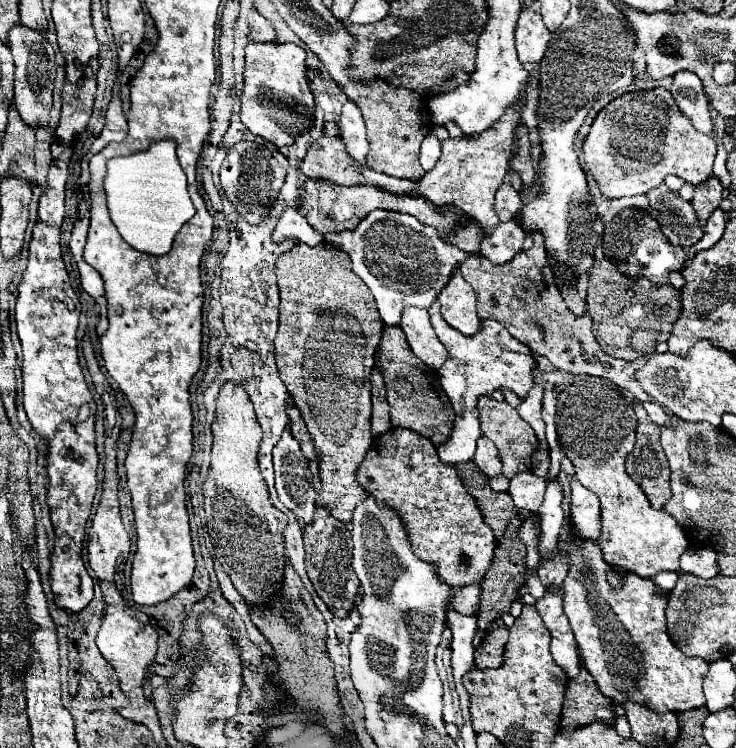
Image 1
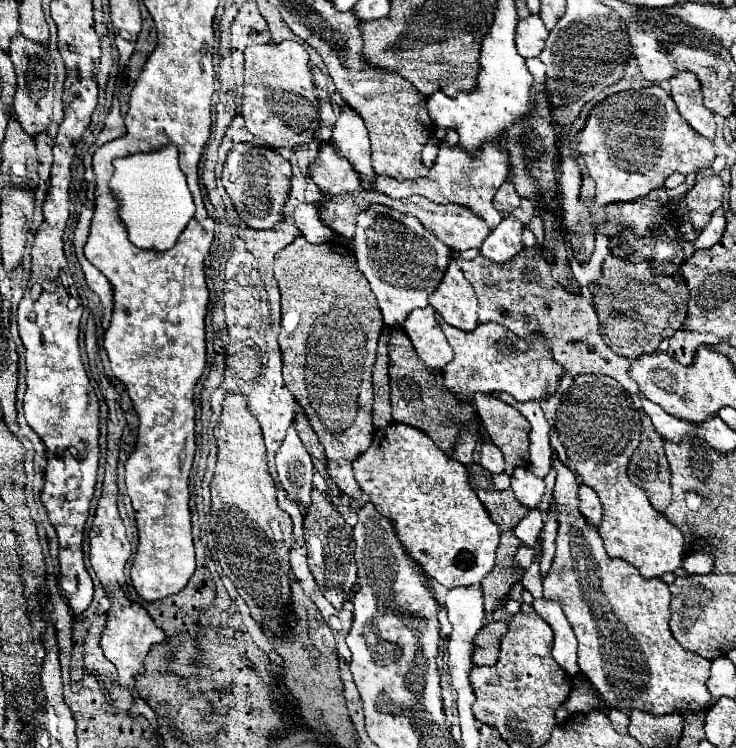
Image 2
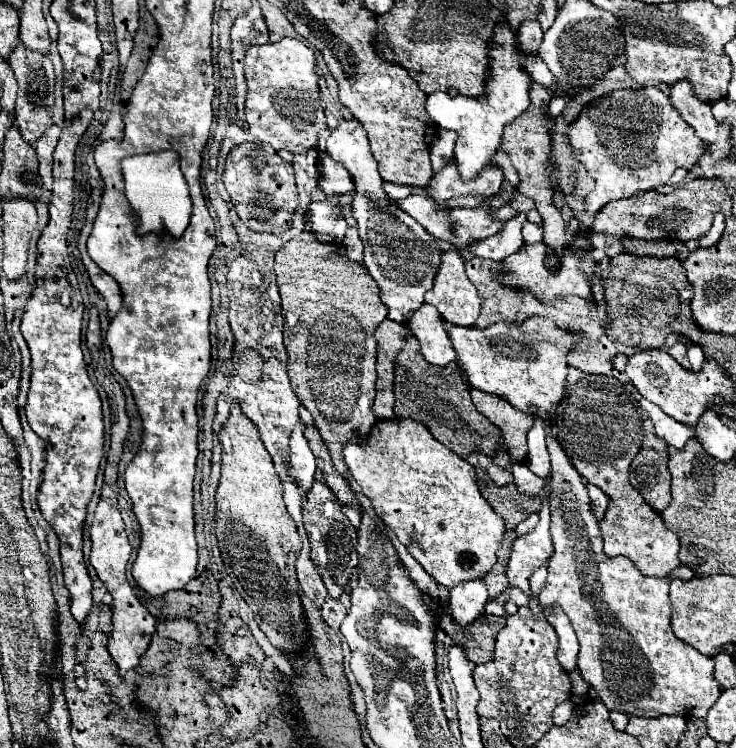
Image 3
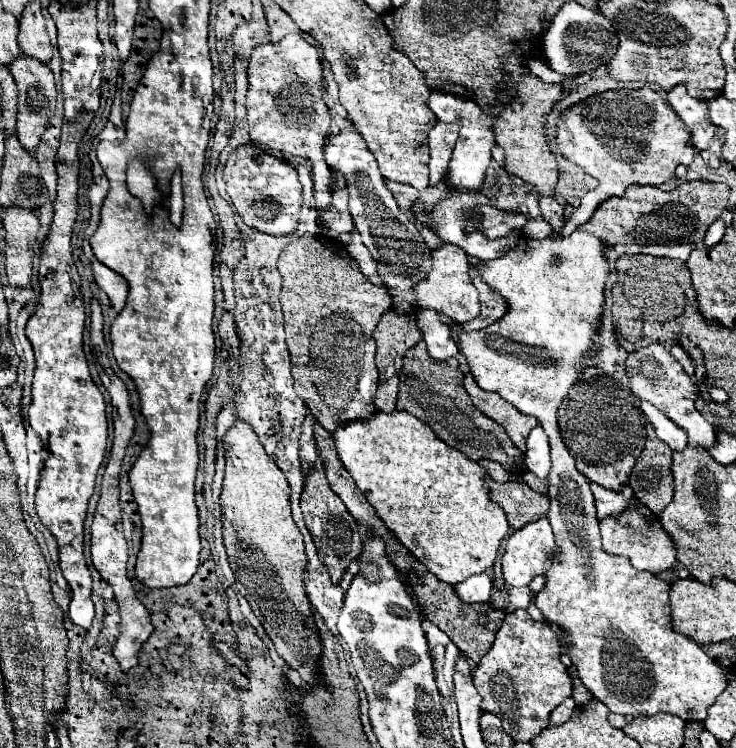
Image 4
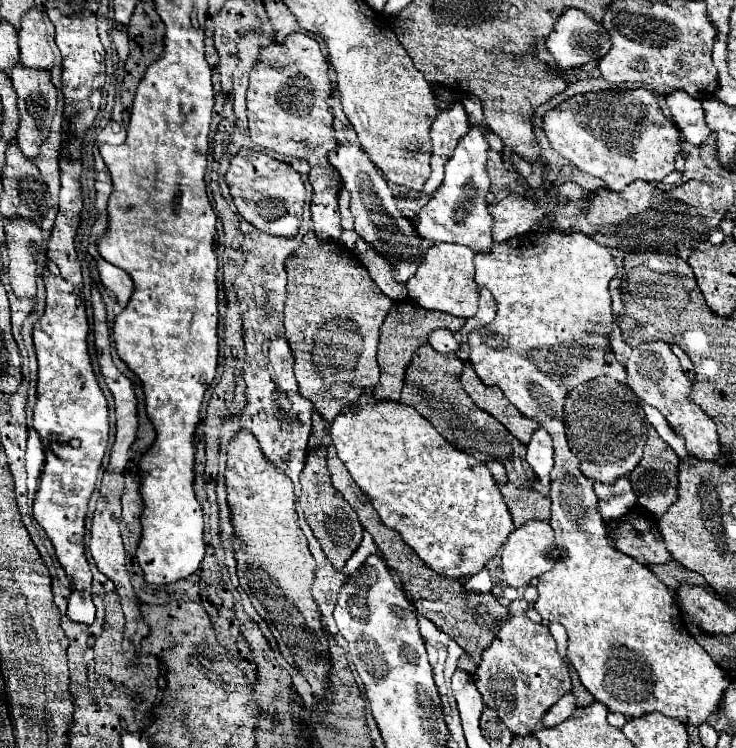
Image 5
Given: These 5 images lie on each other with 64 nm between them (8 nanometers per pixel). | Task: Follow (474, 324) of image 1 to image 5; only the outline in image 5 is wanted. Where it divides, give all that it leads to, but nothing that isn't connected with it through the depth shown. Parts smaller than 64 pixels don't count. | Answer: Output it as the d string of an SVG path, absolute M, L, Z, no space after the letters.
M434 244L428 248L418 272L406 284L410 298L426 308L440 310L458 318L472 318L478 312L478 286L474 282L474 252L470 248L454 248L454 244Z

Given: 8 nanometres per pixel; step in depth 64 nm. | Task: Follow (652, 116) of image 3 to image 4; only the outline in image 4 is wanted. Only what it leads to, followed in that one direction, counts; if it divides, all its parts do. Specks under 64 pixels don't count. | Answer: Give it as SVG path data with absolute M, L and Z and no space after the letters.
M648 86L640 90L608 90L564 110L556 140L562 156L598 180L596 190L584 196L568 224L564 224L562 236L570 236L578 226L592 218L604 200L614 196L620 198L628 186L660 186L668 182L674 176L676 166L690 166L696 154L696 146L690 140L690 128L682 124L664 96Z

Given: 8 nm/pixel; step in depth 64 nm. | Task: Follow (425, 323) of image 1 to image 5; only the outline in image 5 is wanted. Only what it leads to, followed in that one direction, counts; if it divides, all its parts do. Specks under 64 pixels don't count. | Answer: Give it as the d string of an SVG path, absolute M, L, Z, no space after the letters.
M442 328L430 332L428 342L430 342L430 346L432 346L438 354L450 354L450 352L456 352L456 350L460 348L460 344L458 344L458 340L454 338L454 334L448 332L448 330L442 330Z

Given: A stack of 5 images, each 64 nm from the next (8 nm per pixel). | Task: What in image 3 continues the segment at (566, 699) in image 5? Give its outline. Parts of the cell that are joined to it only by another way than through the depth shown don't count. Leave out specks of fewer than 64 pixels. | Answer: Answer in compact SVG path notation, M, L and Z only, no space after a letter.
M570 700L558 704L558 708L554 710L554 724L558 724L558 726L566 724L570 720L570 716L572 716L572 710L574 710L574 704Z

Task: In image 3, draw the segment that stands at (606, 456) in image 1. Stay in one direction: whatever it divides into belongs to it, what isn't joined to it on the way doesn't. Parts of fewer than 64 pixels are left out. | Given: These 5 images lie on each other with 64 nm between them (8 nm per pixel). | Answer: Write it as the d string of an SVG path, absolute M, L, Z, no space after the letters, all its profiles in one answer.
M590 376L590 380L580 380L580 384L566 384L564 398L556 408L554 426L560 446L580 476L588 484L598 486L616 506L606 508L600 522L604 552L608 556L622 554L630 558L644 576L662 578L678 568L682 564L678 558L678 534L666 528L662 516L648 506L628 480L630 462L638 454L644 436L642 412L638 412L636 396L618 380L602 380L602 376Z

